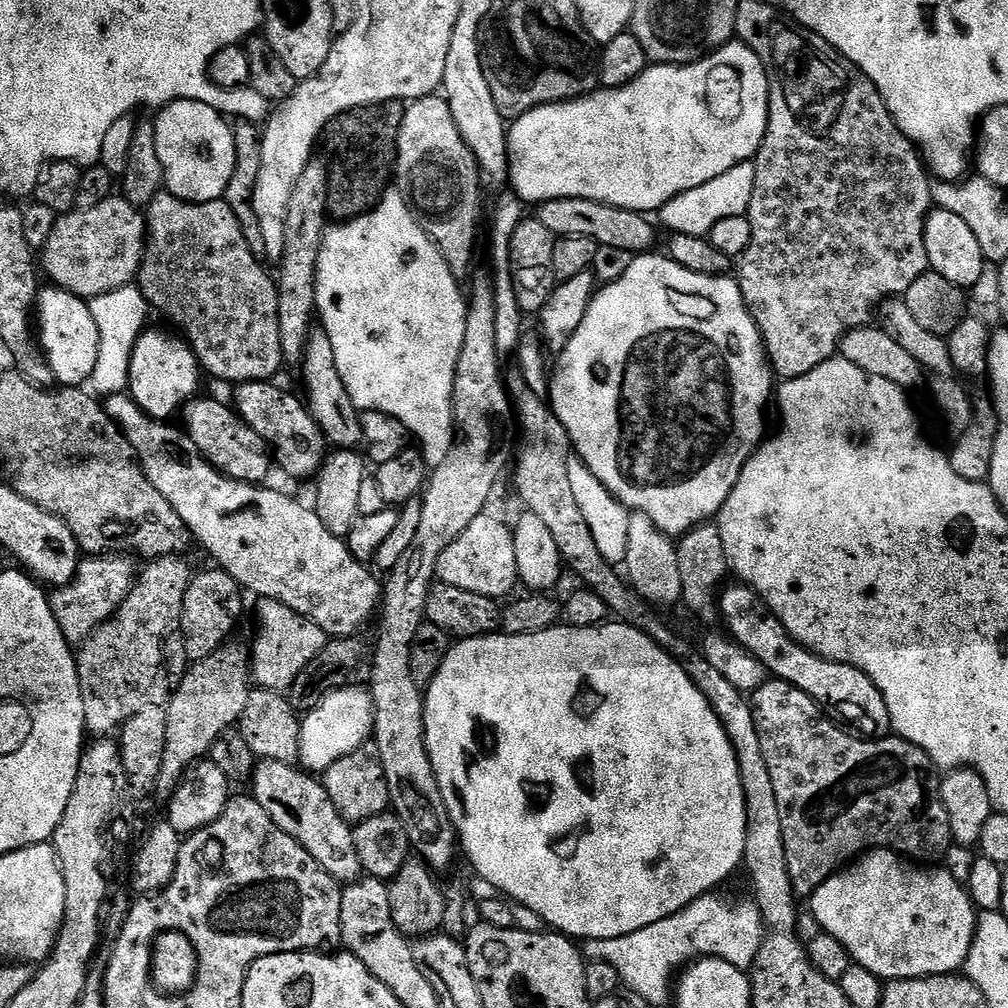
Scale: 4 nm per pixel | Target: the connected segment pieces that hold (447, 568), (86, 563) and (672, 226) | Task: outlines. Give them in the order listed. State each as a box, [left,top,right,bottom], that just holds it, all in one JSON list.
[[436,514,518,598],[48,554,138,646],[658,162,756,237]]

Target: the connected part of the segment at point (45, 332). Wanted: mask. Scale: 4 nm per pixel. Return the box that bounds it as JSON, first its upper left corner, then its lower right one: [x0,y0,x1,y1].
[36,286,101,387]

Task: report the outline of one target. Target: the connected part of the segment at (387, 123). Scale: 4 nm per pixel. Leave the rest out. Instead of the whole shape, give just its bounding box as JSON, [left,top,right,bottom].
[323,102,405,221]

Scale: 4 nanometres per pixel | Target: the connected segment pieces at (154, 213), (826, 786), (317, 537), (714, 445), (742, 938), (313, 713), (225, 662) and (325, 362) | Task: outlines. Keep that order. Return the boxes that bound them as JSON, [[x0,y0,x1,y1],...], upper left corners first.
[[138,190,286,386],[750,678,954,898],[103,395,382,638],[550,255,774,538],[582,894,766,1006],[299,687,374,774],[155,643,253,797],[304,326,361,449]]

